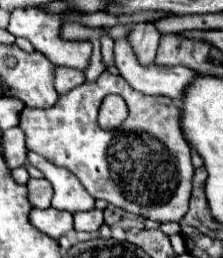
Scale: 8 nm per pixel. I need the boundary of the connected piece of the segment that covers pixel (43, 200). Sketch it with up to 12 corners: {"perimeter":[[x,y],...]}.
{"perimeter":[[29,179],[33,207],[51,205],[53,187],[47,179]]}

